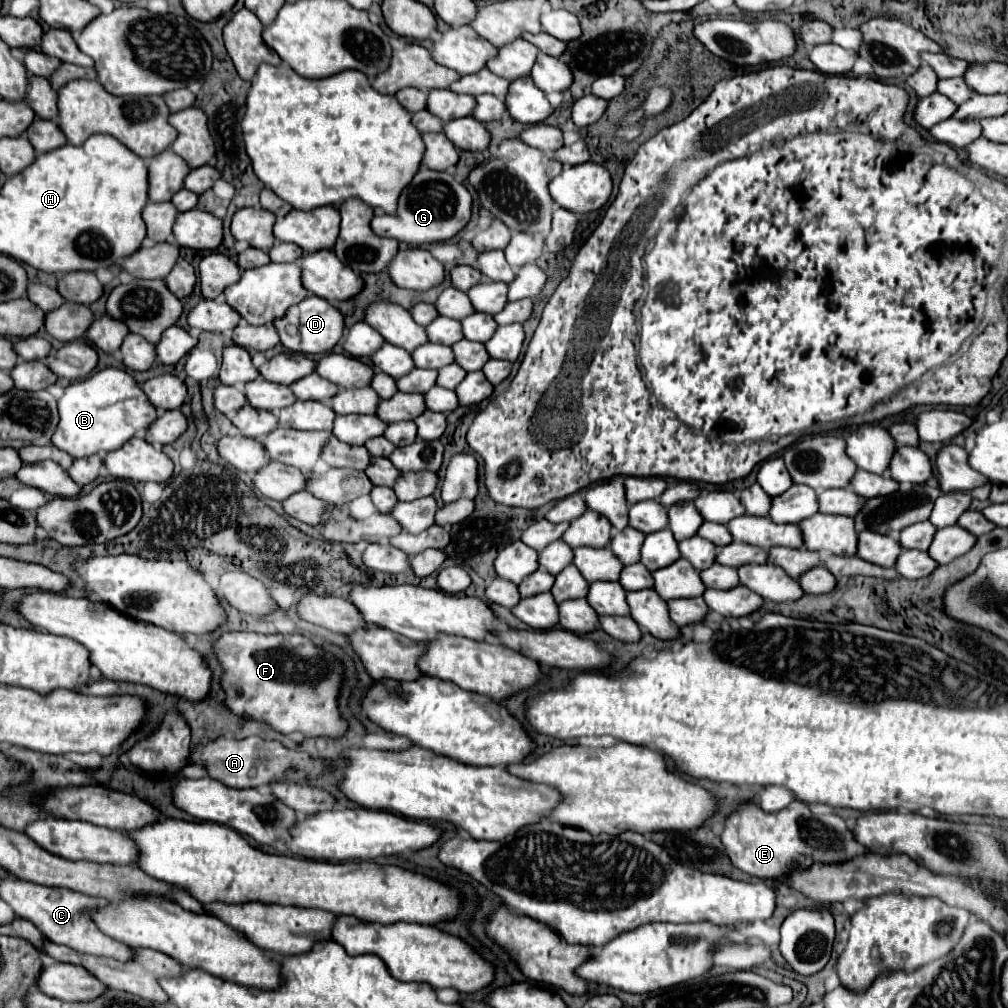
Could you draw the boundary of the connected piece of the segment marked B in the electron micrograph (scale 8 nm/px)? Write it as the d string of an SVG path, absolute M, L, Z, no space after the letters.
M112 367L102 369L98 373L92 373L86 379L72 381L64 389L64 395L58 399L58 413L60 413L60 421L58 421L58 427L52 435L52 445L70 453L72 457L86 457L86 455L94 455L94 453L104 455L108 451L114 451L114 449L122 447L138 431L146 429L156 419L156 409L146 399L144 391L138 387L138 383L126 371L112 369Z

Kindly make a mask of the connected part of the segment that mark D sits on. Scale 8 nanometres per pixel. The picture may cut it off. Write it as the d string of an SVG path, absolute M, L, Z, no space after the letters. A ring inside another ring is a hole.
M308 295L306 299L302 299L302 303L296 303L294 307L290 307L290 311L286 311L284 317L274 319L274 327L280 335L280 343L286 349L304 353L304 355L324 355L340 341L344 331L344 317L326 299Z

